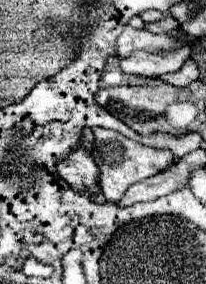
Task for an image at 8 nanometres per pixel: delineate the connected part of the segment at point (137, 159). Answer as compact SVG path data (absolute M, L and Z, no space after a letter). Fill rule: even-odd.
M95 128L93 136L95 136L93 158L95 158L95 164L99 168L99 186L101 186L101 192L105 194L105 198L107 198L107 202L117 202L131 184L159 174L161 168L167 168L173 162L173 154L169 150L143 146L141 142L129 140L115 130Z

